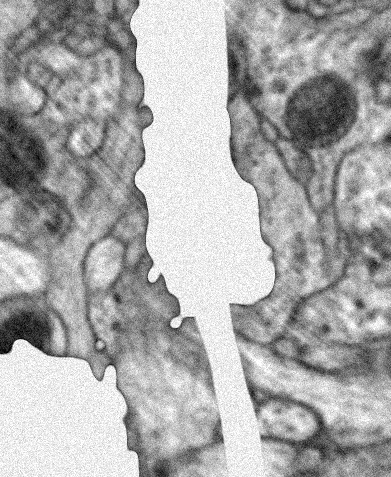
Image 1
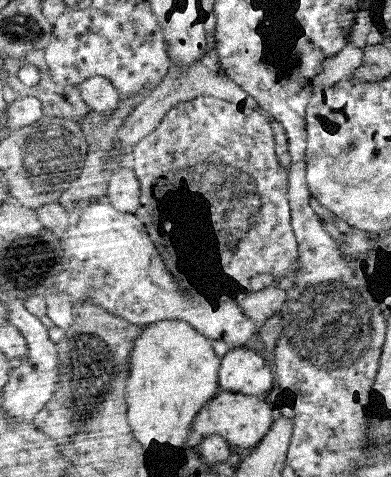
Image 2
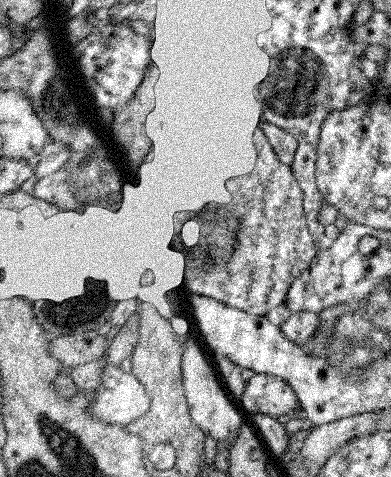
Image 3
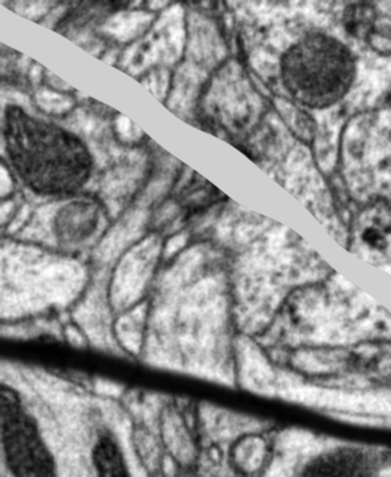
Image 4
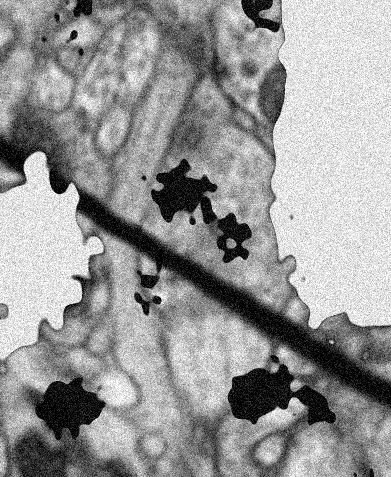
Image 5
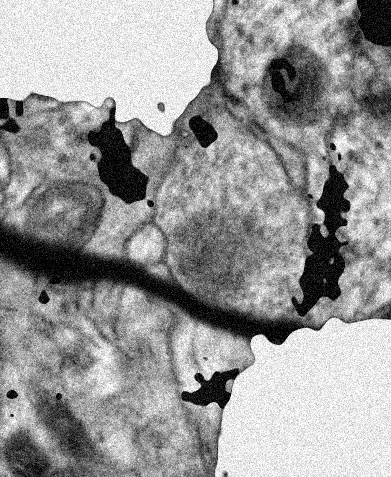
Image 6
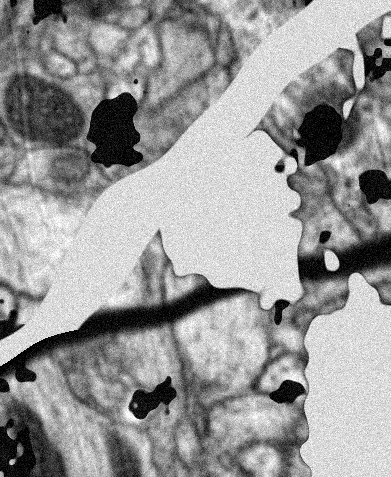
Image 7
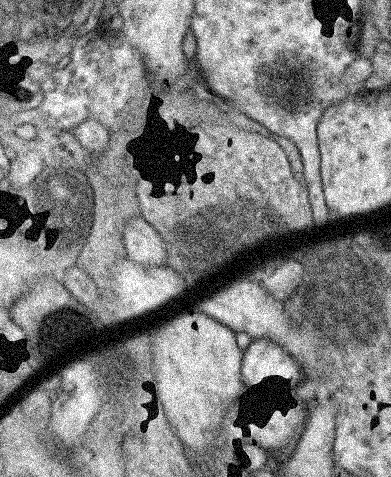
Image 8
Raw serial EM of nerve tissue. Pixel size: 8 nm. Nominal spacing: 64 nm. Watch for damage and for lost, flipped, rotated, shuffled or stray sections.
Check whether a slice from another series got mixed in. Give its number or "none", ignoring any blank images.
none

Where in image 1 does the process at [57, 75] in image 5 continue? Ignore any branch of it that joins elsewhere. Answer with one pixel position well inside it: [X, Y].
[29, 99]

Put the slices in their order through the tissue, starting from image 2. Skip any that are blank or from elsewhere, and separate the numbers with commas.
2, 8, 6, 3, 5, 1, 4, 7

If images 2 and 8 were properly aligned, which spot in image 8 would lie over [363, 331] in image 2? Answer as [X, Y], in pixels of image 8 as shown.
[380, 296]

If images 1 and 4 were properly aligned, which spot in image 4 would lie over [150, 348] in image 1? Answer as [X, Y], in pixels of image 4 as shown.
[178, 345]

